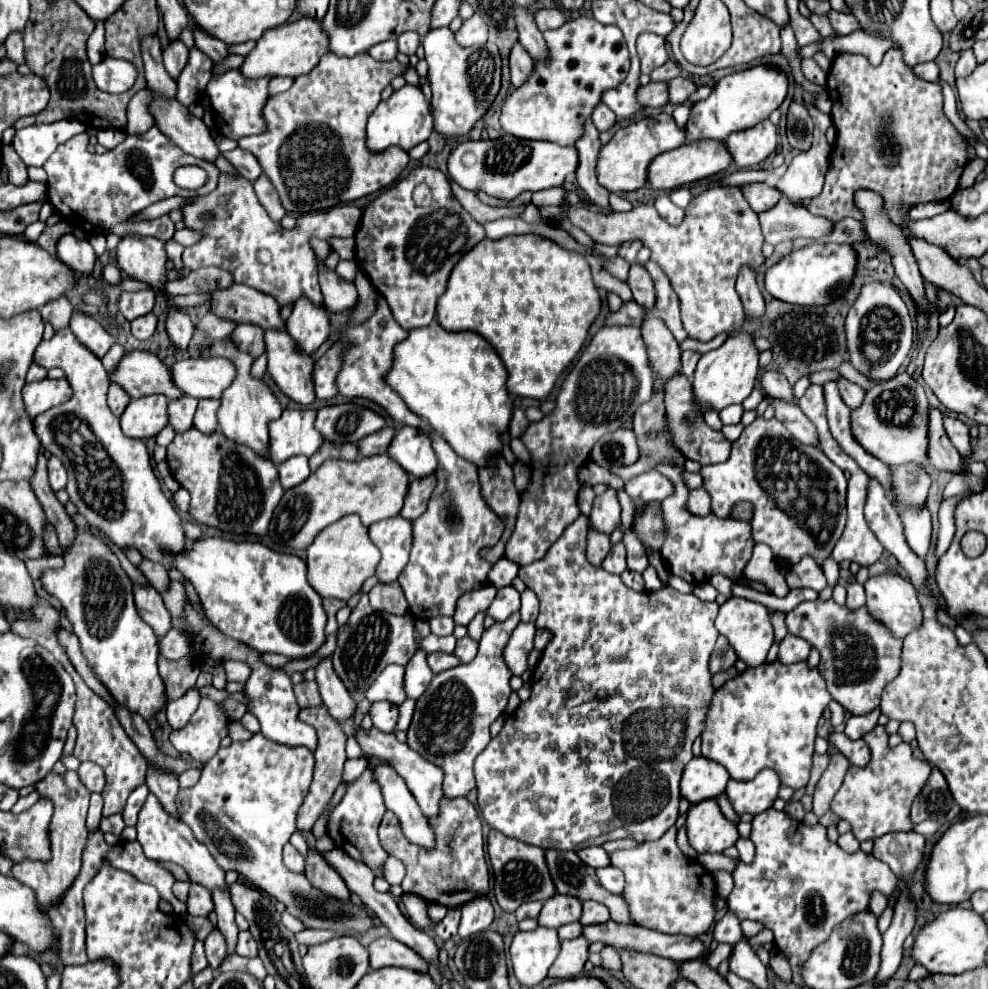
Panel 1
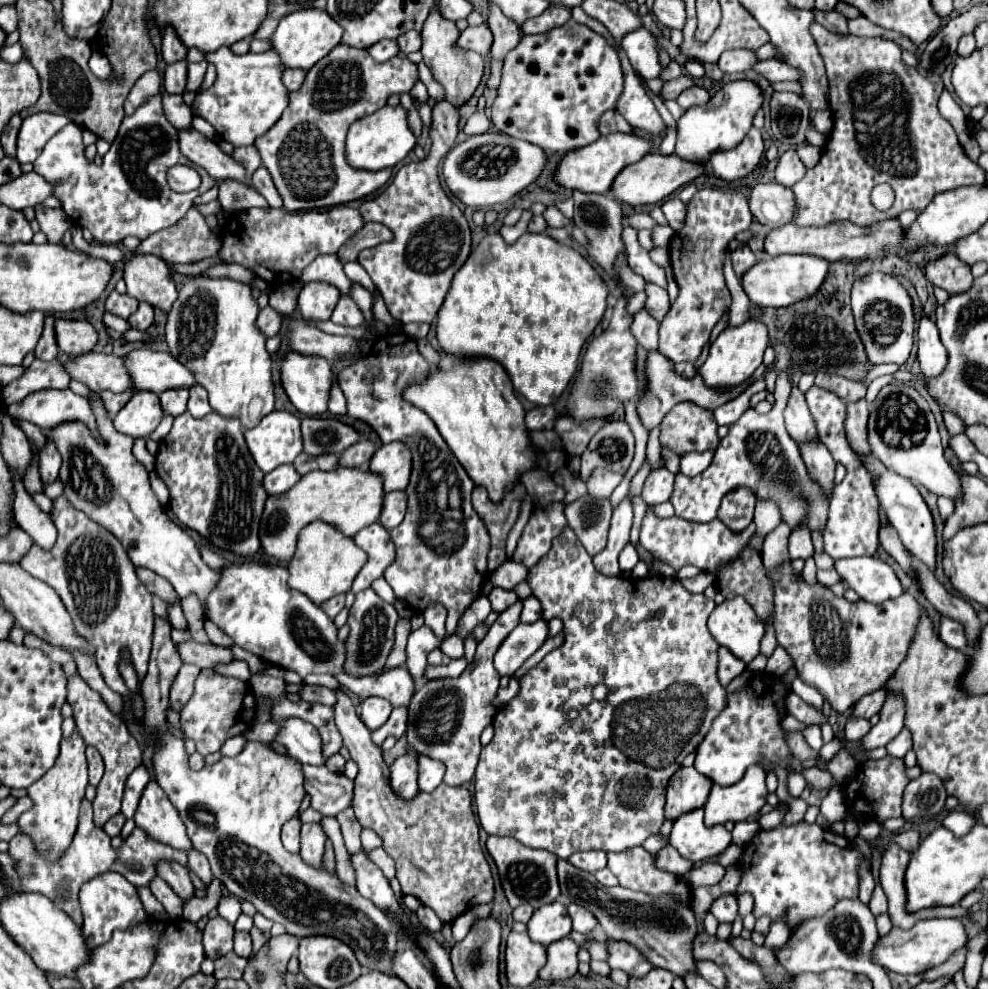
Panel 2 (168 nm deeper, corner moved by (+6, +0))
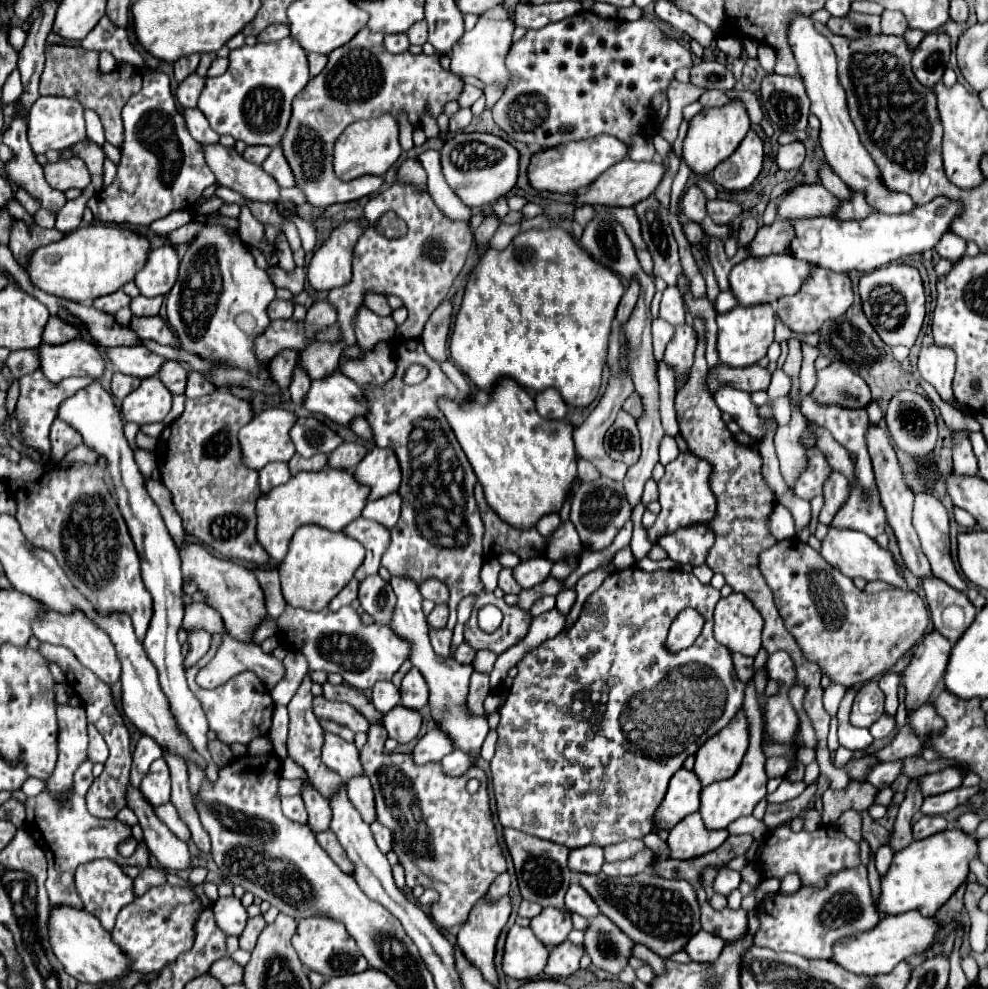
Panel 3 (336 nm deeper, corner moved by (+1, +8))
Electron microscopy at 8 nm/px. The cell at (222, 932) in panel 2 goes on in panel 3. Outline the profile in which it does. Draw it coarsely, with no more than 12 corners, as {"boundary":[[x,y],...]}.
{"boundary":[[219,897],[215,907],[217,927],[239,937],[247,911],[235,897]]}

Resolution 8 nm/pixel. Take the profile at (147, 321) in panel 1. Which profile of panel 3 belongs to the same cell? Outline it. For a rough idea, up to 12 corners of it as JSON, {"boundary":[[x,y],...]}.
{"boundary":[[135,297],[131,311],[137,317],[157,315],[163,297]]}

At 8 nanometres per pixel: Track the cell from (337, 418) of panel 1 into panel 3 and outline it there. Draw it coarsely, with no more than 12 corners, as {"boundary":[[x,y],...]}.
{"boundary":[[299,417],[291,439],[301,457],[343,443],[315,417]]}

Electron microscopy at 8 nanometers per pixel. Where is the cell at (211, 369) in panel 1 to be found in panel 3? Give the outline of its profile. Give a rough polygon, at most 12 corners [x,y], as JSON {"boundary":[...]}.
{"boundary":[[143,345],[107,351],[117,371],[147,379],[167,359]]}

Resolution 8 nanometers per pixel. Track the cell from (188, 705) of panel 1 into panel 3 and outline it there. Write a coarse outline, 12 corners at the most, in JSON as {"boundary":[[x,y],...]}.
{"boundary":[[189,631],[189,655],[185,669],[209,651],[211,635],[207,631]]}

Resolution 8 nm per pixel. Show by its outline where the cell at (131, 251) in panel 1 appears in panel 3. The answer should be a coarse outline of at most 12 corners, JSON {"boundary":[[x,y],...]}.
{"boundary":[[175,247],[149,251],[135,283],[145,297],[167,295],[177,281]]}

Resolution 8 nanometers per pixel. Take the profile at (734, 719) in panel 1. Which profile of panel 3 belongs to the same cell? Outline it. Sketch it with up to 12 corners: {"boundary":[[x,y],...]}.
{"boundary":[[741,709],[695,753],[703,785],[737,773],[749,747]]}

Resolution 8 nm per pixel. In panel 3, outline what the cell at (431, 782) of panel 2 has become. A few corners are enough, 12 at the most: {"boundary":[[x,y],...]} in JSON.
{"boundary":[[461,749],[441,759],[443,773],[461,775],[471,767]]}

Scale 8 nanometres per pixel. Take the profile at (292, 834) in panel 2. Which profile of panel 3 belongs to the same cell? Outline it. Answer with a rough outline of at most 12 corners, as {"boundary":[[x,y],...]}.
{"boundary":[[281,797],[283,813],[295,823],[307,823],[301,797]]}

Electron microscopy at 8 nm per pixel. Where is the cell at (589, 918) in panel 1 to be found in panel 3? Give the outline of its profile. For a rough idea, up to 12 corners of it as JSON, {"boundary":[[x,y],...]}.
{"boundary":[[577,883],[565,895],[565,907],[585,919],[599,915],[591,895]]}

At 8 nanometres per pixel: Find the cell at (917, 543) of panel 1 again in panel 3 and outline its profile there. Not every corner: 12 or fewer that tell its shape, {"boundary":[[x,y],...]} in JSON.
{"boundary":[[915,493],[913,527],[933,575],[965,591],[949,555],[949,517],[931,493]]}

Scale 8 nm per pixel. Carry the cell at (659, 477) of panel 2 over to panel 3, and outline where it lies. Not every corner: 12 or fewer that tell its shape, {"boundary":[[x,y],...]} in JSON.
{"boundary":[[663,437],[659,455],[661,463],[671,463],[677,455],[677,443],[673,437]]}

